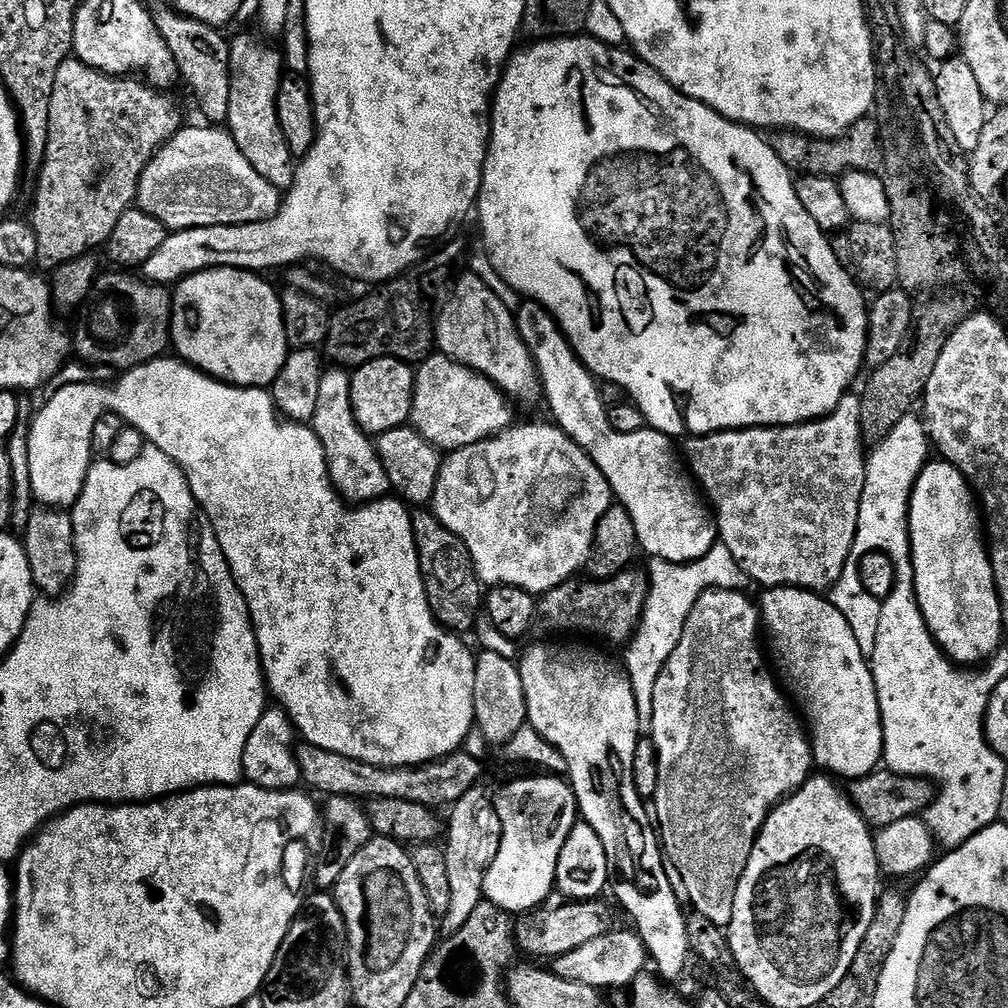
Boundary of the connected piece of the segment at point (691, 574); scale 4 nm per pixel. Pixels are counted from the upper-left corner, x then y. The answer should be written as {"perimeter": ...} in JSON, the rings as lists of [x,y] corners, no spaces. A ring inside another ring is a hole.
{"perimeter":[[[717,543],[701,560],[691,560],[689,564],[672,564],[669,560],[655,558],[647,561],[646,577],[648,594],[644,597],[644,612],[640,615],[640,623],[627,641],[628,653],[622,659],[623,667],[630,678],[630,686],[634,692],[634,702],[638,706],[641,725],[652,723],[652,703],[654,702],[654,686],[670,658],[674,654],[674,646],[682,636],[686,618],[694,608],[694,602],[703,592],[712,588],[730,588],[733,590],[745,583],[744,572],[738,566],[734,554],[726,550],[726,546]]]}

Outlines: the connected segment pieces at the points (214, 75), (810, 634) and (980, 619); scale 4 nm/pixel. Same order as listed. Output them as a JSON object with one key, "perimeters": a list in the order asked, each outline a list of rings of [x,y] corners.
{"perimeters":[[[[161,6],[160,9],[155,9],[154,15],[158,34],[162,34],[162,42],[166,42],[166,46],[170,46],[170,54],[174,54],[174,62],[180,71],[179,79],[188,83],[188,88],[192,91],[192,96],[196,99],[201,114],[208,119],[205,121],[212,126],[227,125],[228,115],[230,114],[230,78],[228,77],[230,44],[227,39],[224,41],[225,33],[221,29],[211,28],[194,18],[184,16],[181,12],[177,12],[175,8]]],[[[770,588],[763,594],[765,596],[761,600],[758,600],[758,607],[760,609],[760,619],[763,627],[766,629],[766,636],[768,632],[768,640],[772,643],[772,656],[776,659],[777,668],[775,668],[775,671],[778,673],[783,687],[785,689],[792,688],[793,693],[791,692],[791,695],[794,697],[794,700],[794,695],[796,695],[797,701],[795,700],[795,703],[798,705],[798,708],[798,703],[800,703],[801,709],[799,708],[799,711],[802,713],[803,719],[805,721],[812,720],[812,728],[810,724],[810,743],[812,746],[813,761],[819,767],[821,764],[825,768],[821,768],[825,773],[831,774],[833,777],[844,776],[843,779],[845,781],[856,780],[860,776],[869,776],[870,773],[877,771],[878,765],[881,763],[884,754],[884,731],[882,730],[882,722],[880,721],[880,703],[878,702],[878,694],[876,693],[876,683],[872,677],[872,669],[869,661],[866,659],[866,652],[859,648],[857,639],[854,638],[854,633],[850,630],[849,623],[846,622],[839,610],[835,608],[828,598],[821,595],[819,591],[806,588]]],[[[943,458],[925,464],[920,477],[916,479],[908,503],[908,537],[912,547],[916,601],[930,634],[953,664],[983,665],[1001,647],[1000,635],[1004,632],[1006,617],[1000,609],[1000,594],[996,591],[992,558],[982,535],[982,516],[978,511],[977,497],[966,477]]]]}

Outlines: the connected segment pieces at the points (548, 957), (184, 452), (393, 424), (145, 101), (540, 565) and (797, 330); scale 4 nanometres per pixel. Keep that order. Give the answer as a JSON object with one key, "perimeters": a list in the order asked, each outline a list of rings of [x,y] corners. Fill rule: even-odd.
{"perimeters":[[[[603,899],[577,900],[575,902],[564,902],[561,908],[552,908],[549,912],[545,910],[533,910],[517,915],[514,920],[514,931],[516,934],[516,946],[521,953],[528,956],[541,956],[545,962],[551,962],[562,954],[568,954],[570,950],[578,950],[578,946],[586,946],[586,942],[594,942],[594,938],[602,938],[607,932],[613,931],[612,912],[603,904]]],[[[157,358],[149,364],[129,368],[121,375],[124,377],[120,381],[117,379],[113,384],[68,384],[65,388],[58,389],[45,402],[44,409],[30,420],[28,469],[33,497],[49,509],[71,509],[79,500],[82,491],[80,463],[90,456],[94,422],[98,422],[98,418],[102,418],[105,412],[113,412],[127,427],[138,429],[151,447],[162,450],[162,454],[169,456],[182,470],[192,496],[200,503],[201,512],[218,538],[218,546],[222,546],[222,554],[228,560],[236,585],[240,587],[241,597],[248,604],[248,615],[252,617],[252,628],[256,631],[256,641],[260,647],[260,665],[264,668],[267,691],[271,699],[273,696],[276,699],[273,701],[283,708],[284,713],[292,720],[293,728],[307,743],[322,746],[322,750],[334,750],[334,754],[346,754],[346,758],[358,758],[358,762],[370,762],[383,768],[406,768],[413,764],[428,764],[432,760],[440,760],[443,756],[451,756],[452,753],[461,751],[463,744],[460,743],[467,738],[468,731],[473,731],[476,723],[476,656],[460,641],[463,639],[457,633],[443,628],[430,610],[422,582],[420,555],[414,542],[412,512],[409,505],[399,498],[385,498],[349,507],[333,488],[332,480],[328,477],[328,463],[316,432],[306,424],[282,422],[280,413],[276,411],[276,403],[272,401],[271,391],[262,388],[238,388],[234,384],[213,380],[205,372],[192,367],[191,364],[185,364],[179,358],[168,359]]],[[[383,356],[363,364],[351,373],[350,402],[354,418],[363,432],[375,438],[386,430],[405,427],[412,419],[416,374],[413,365]]],[[[75,58],[66,59],[62,62],[62,66],[58,66],[58,74],[54,74],[54,90],[50,98],[48,145],[44,155],[44,164],[39,170],[38,179],[35,181],[35,183],[37,182],[36,201],[32,204],[32,216],[30,215],[30,223],[37,238],[38,252],[36,258],[39,267],[42,266],[45,270],[51,270],[62,266],[62,262],[70,262],[70,258],[89,255],[93,250],[96,250],[99,244],[100,247],[107,245],[110,234],[114,234],[114,226],[118,226],[118,218],[122,218],[122,214],[127,208],[133,207],[144,167],[151,162],[152,155],[182,127],[180,108],[168,95],[167,91],[154,88],[143,79],[129,78],[128,76],[109,76],[107,72],[99,72],[97,68],[86,66],[82,61]]],[[[555,423],[520,424],[443,457],[430,510],[466,546],[485,585],[505,584],[543,594],[565,584],[588,563],[598,518],[614,503],[610,482],[593,460]]],[[[587,34],[562,36],[555,40],[538,40],[529,45],[529,48],[524,48],[521,52],[520,49],[513,51],[504,69],[504,75],[496,86],[494,99],[490,105],[490,147],[484,158],[484,177],[480,183],[478,212],[480,208],[480,232],[484,235],[485,246],[488,247],[488,260],[496,267],[497,274],[514,291],[521,292],[524,298],[541,304],[552,315],[552,319],[560,327],[564,337],[571,342],[576,357],[588,367],[597,381],[604,383],[605,380],[606,383],[621,388],[628,395],[625,397],[639,408],[647,427],[663,432],[666,436],[679,438],[687,428],[692,436],[734,432],[738,428],[785,428],[791,424],[804,424],[807,420],[821,420],[823,416],[830,415],[841,398],[851,389],[848,387],[851,386],[852,379],[859,374],[860,368],[865,367],[864,351],[868,341],[869,305],[866,300],[864,304],[865,293],[854,279],[852,272],[840,266],[834,258],[829,237],[820,229],[818,222],[814,222],[814,218],[806,214],[802,202],[798,202],[793,173],[789,172],[788,167],[780,161],[771,143],[767,139],[763,140],[760,137],[763,135],[759,131],[743,124],[736,124],[733,120],[727,120],[725,116],[719,116],[710,106],[682,95],[669,80],[663,80],[646,61],[641,60],[631,50],[603,44]]]]}

